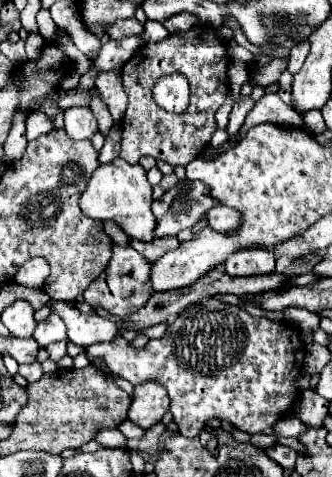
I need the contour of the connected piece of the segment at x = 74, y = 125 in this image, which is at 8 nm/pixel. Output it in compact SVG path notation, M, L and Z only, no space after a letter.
M67 108L65 130L73 140L91 140L97 134L97 120L89 108Z

